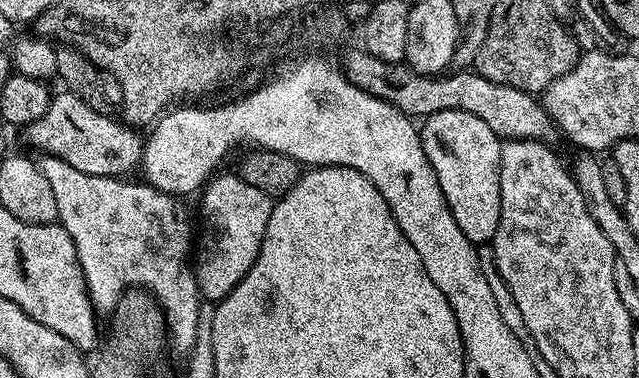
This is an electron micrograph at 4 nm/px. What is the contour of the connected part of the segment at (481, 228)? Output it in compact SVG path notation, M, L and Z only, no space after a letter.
M450 109L437 111L429 115L421 125L423 150L437 175L437 183L441 183L441 191L449 203L449 211L453 211L453 219L457 219L457 227L465 231L469 240L476 243L490 243L495 239L497 223L501 219L501 183L499 182L499 164L503 150L501 138L491 130L485 119L477 119L477 115L469 115L469 111Z

